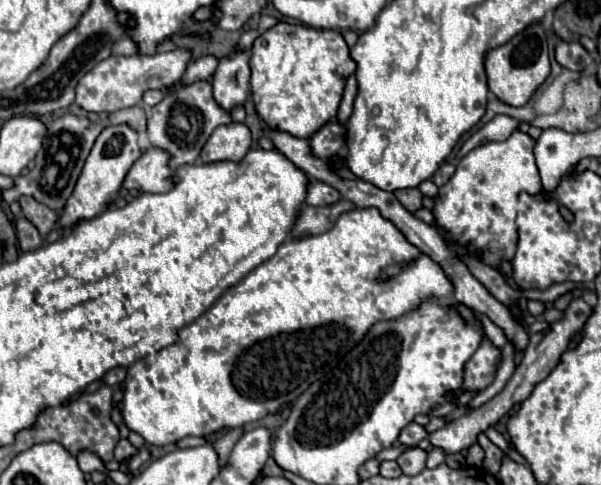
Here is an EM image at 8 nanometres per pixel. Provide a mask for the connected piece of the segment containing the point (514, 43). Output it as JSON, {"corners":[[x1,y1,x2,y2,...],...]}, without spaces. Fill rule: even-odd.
{"corners":[[530,23,508,43,490,49,486,53,486,75,488,75,488,87,498,99,516,107,528,103,528,99,538,89,538,85,542,85,544,79,550,75,548,43,542,23]]}

